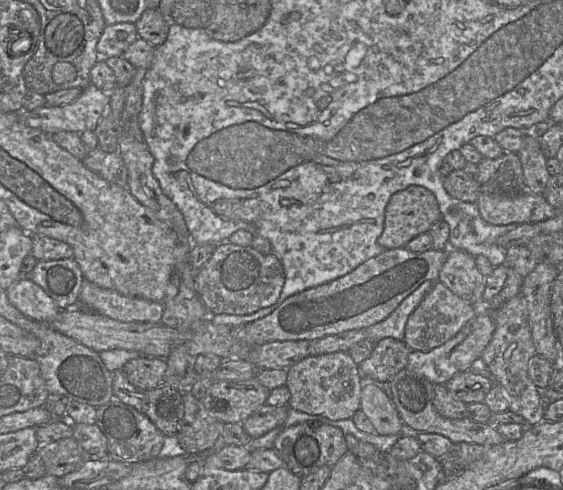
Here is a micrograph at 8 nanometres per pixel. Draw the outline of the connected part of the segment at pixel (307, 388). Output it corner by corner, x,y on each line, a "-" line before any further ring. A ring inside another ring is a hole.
348,352
308,356
287,369
286,386
291,393
288,406
330,420
351,419
360,409
364,378

